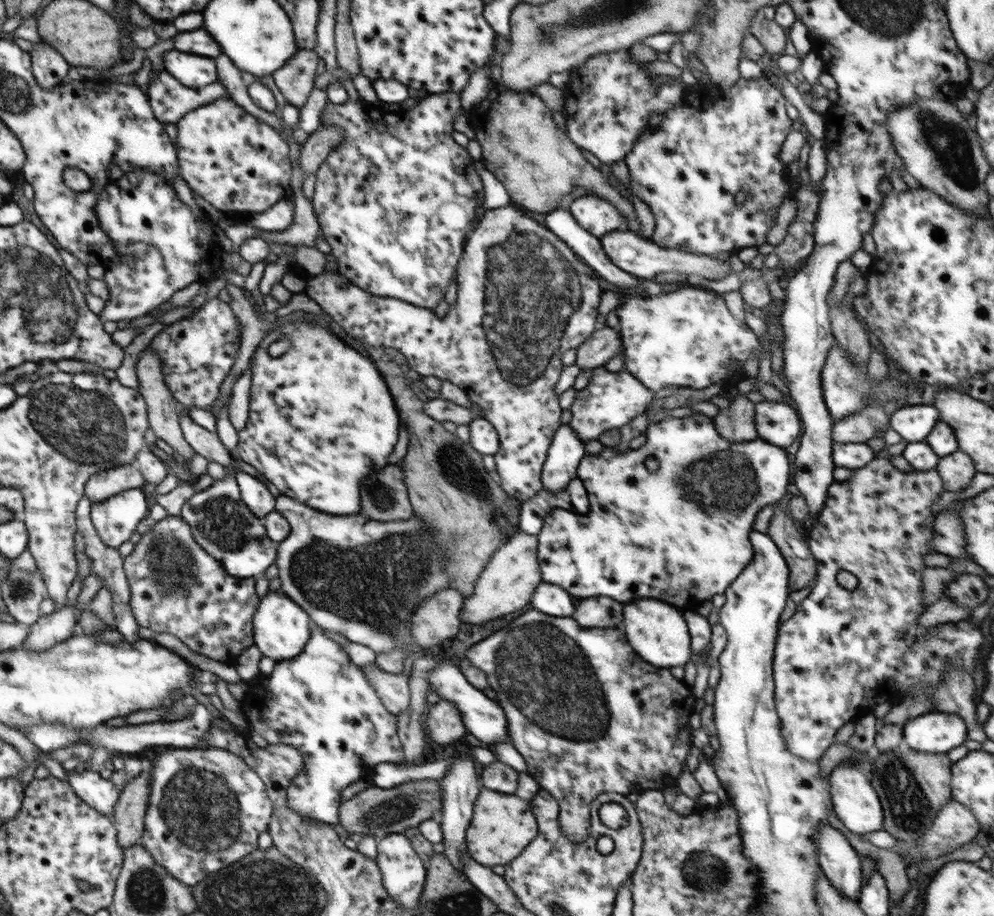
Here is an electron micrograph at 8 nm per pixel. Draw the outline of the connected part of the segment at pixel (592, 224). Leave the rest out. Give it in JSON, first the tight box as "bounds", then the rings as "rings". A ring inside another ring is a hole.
{"bounds":[569,193,626,238],"rings":[[[590,193],[576,198],[569,211],[584,230],[598,238],[612,231],[626,229],[626,219],[616,205],[596,194]]]}

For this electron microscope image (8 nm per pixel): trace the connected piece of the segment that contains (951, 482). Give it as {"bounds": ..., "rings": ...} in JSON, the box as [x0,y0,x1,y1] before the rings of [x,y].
{"bounds":[936,450,977,492],"rings":[[[961,450],[940,457],[936,469],[947,486],[946,490],[954,492],[960,492],[970,486],[977,472],[972,457]]]}

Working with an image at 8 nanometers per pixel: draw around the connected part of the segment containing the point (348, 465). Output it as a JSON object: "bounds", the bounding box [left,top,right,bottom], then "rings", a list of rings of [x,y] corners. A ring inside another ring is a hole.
{"bounds":[235,315,400,515],"rings":[[[311,315],[304,320],[298,320],[294,324],[280,323],[280,326],[270,331],[260,342],[255,354],[250,361],[252,366],[249,417],[244,429],[238,431],[238,445],[235,455],[239,460],[248,462],[263,474],[284,496],[289,496],[298,502],[309,505],[310,508],[326,512],[333,515],[350,515],[362,512],[362,504],[360,504],[360,480],[366,478],[366,475],[374,471],[378,471],[378,467],[388,465],[388,455],[392,453],[396,441],[400,434],[400,417],[398,415],[394,400],[388,390],[385,378],[376,368],[376,365],[363,356],[358,350],[354,350],[352,346],[348,346],[327,323],[315,318]],[[289,335],[292,339],[290,348],[281,356],[272,357],[268,348],[283,337]]]}

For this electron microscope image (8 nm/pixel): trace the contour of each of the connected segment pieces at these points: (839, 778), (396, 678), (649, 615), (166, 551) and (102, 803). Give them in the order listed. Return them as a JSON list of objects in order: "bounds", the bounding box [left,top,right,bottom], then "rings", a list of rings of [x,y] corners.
[{"bounds":[828,764,883,832],"rings":[[[841,764],[834,767],[828,777],[828,786],[834,811],[842,824],[851,832],[874,832],[883,829],[883,811],[876,790],[871,786],[871,780],[861,767]]]},{"bounds":[360,664,411,716],"rings":[[[378,664],[362,666],[360,669],[366,673],[370,685],[374,687],[376,695],[380,697],[380,702],[384,703],[388,711],[398,716],[404,710],[408,710],[411,700],[408,675],[384,672]]]},{"bounds":[624,600,692,668],"rings":[[[636,600],[634,604],[624,606],[624,630],[626,638],[632,644],[632,648],[640,654],[640,658],[650,664],[656,664],[658,668],[683,666],[690,662],[692,650],[690,650],[689,628],[682,618],[682,610],[674,610],[672,606],[658,602],[658,600]]]},{"bounds":[123,515,260,663],"rings":[[[168,515],[154,522],[139,541],[134,551],[123,559],[123,567],[130,583],[132,615],[140,626],[155,633],[174,634],[190,650],[222,663],[240,656],[244,648],[255,644],[255,614],[260,604],[256,595],[256,578],[236,577],[228,573],[220,561],[195,542],[191,525],[181,516]]]},{"bounds":[66,770,121,818],"rings":[[[74,770],[66,772],[69,776],[67,781],[76,794],[91,808],[102,813],[103,816],[112,818],[121,790],[114,786],[111,780],[101,778],[97,770],[84,770],[81,774],[74,773]]]}]

